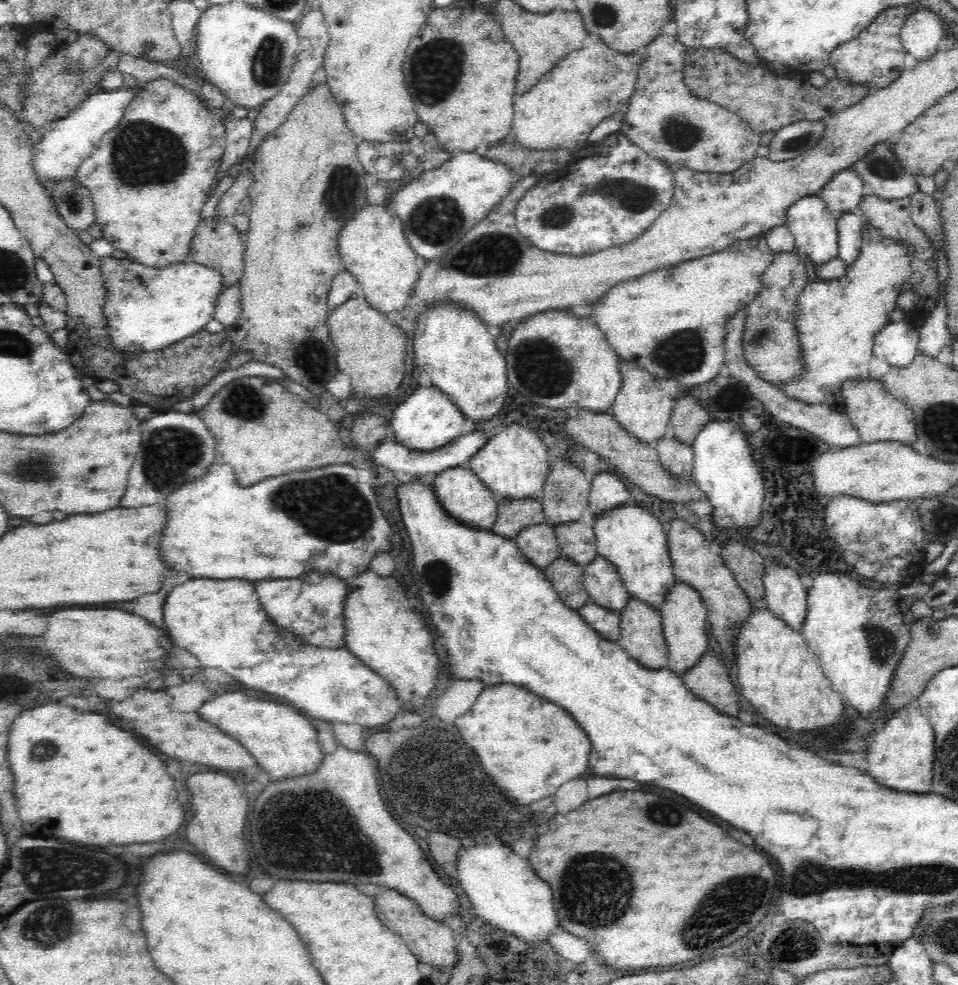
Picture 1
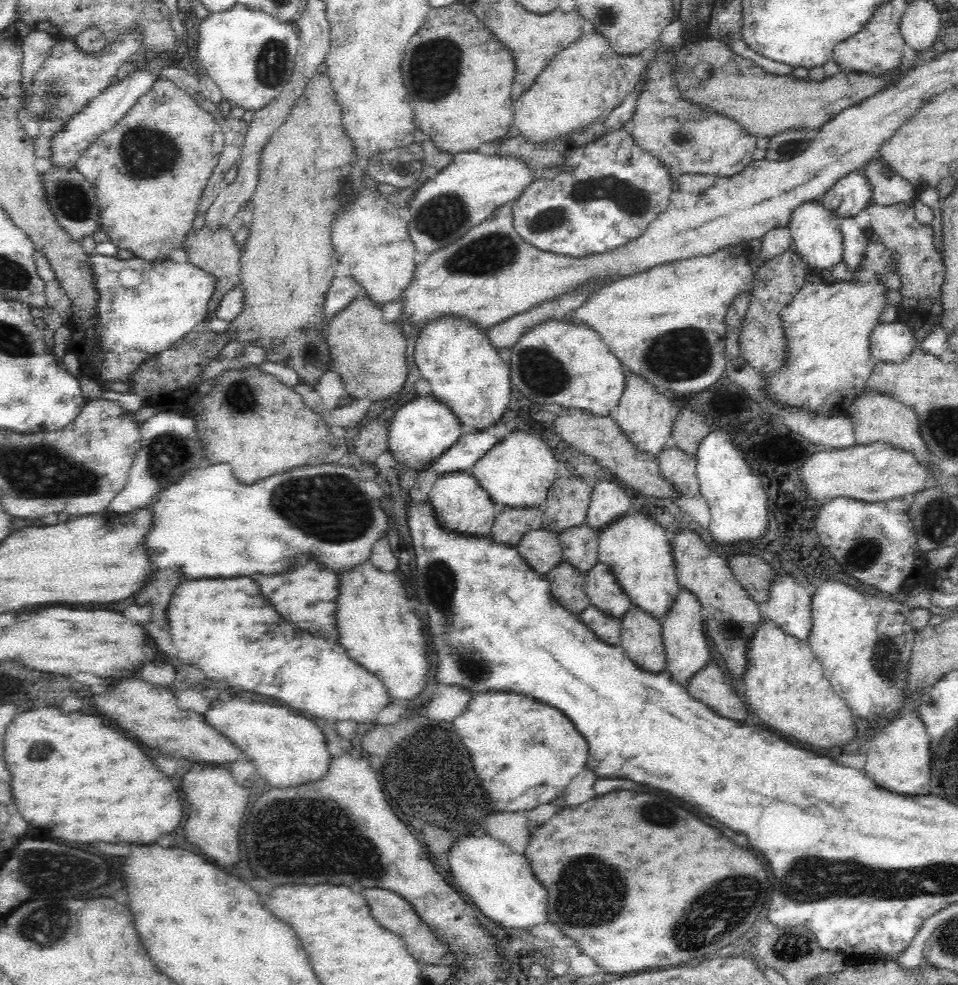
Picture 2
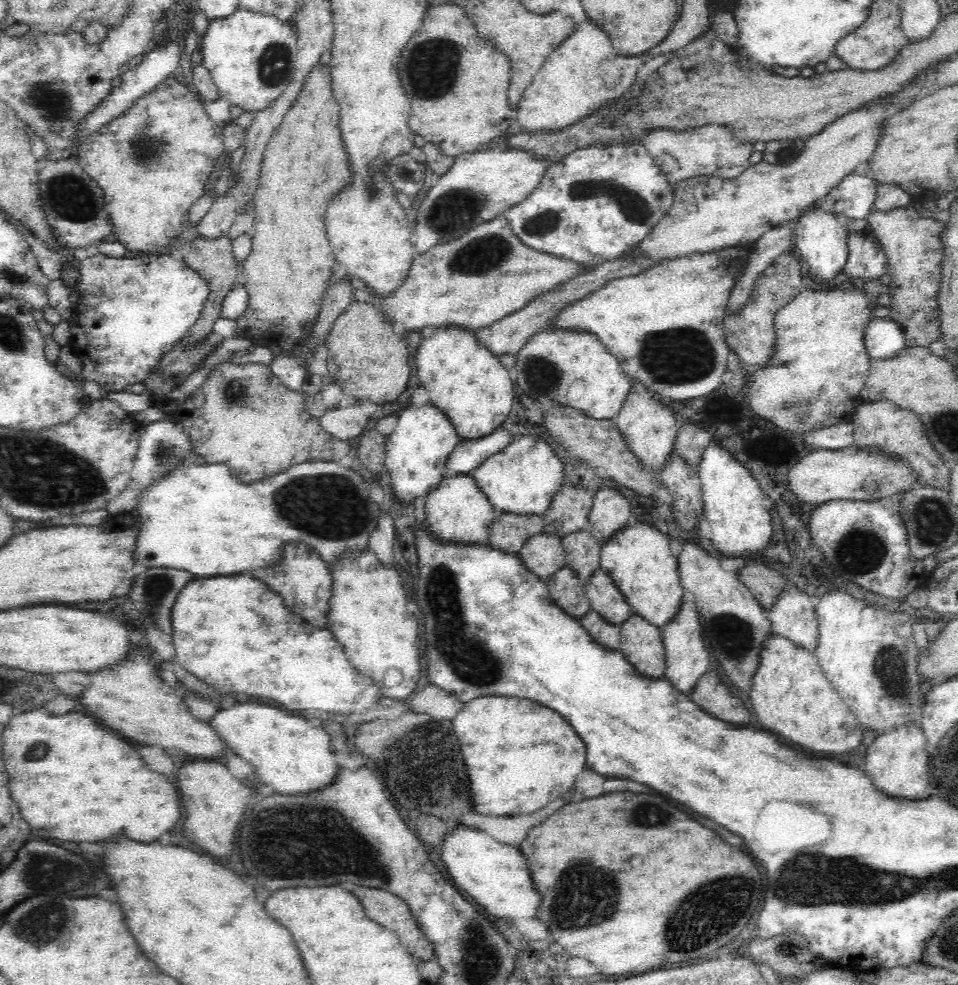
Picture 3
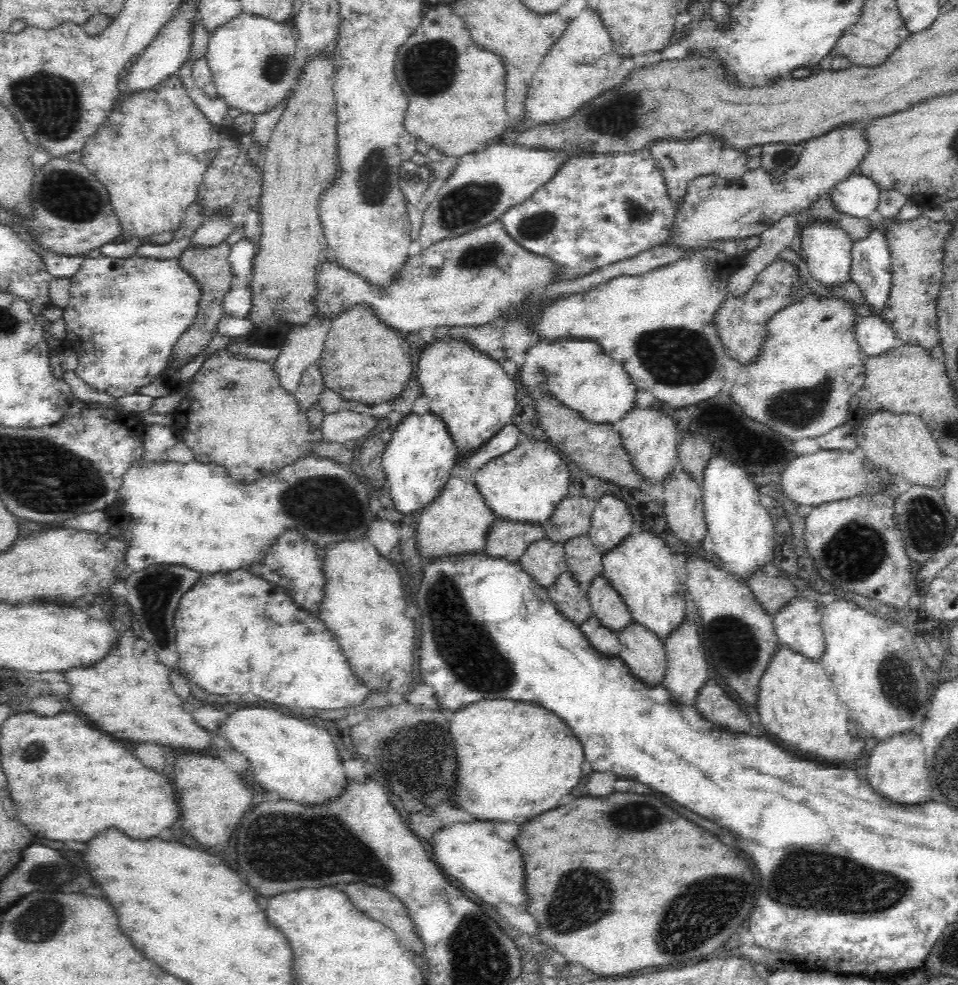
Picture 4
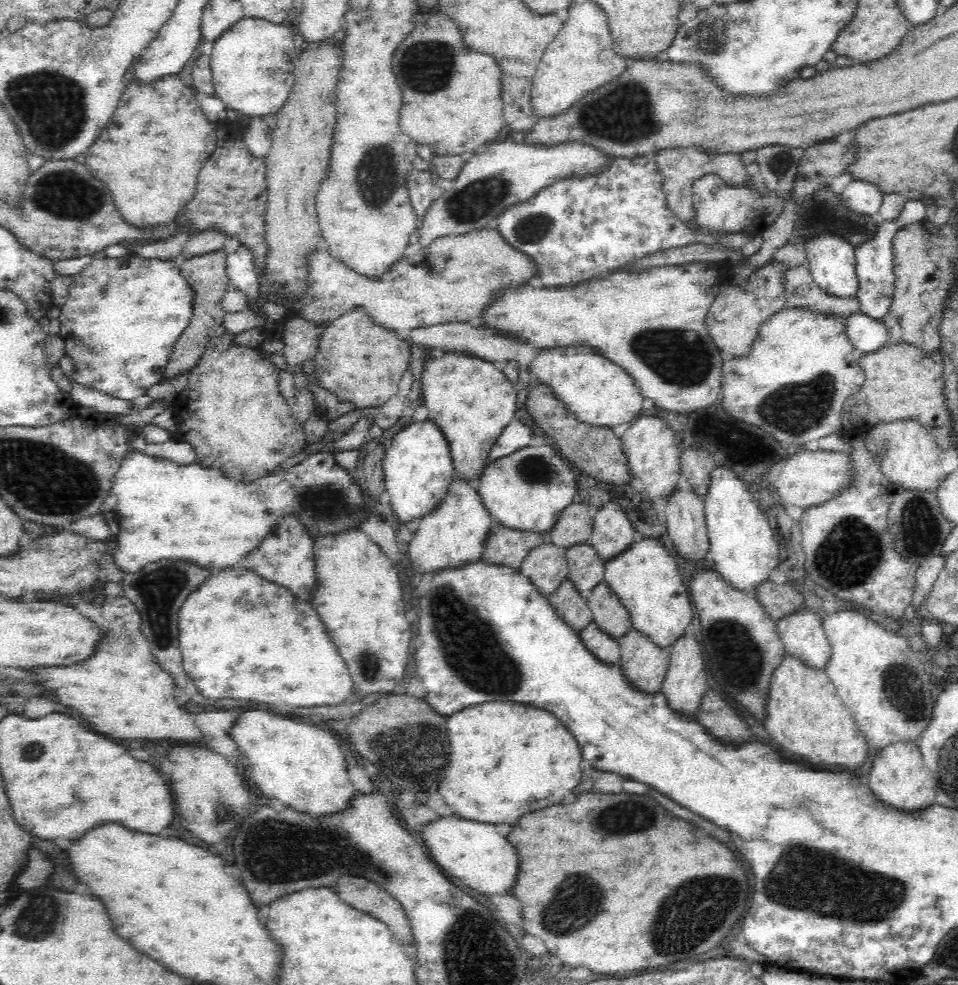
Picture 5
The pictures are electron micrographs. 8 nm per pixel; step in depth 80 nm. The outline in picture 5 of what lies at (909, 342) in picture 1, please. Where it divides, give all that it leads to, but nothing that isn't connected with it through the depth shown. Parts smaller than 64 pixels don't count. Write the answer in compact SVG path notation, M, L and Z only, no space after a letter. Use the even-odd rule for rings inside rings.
M860 311L844 319L844 332L856 353L871 353L888 344L888 331L883 321L874 320Z

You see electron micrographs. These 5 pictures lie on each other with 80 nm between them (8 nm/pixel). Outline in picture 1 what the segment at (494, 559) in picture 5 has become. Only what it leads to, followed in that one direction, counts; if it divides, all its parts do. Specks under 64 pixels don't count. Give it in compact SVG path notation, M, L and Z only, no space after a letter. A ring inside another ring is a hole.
M500 501L497 502L497 518L491 532L496 536L516 540L520 531L528 526L542 524L546 517L540 501Z

